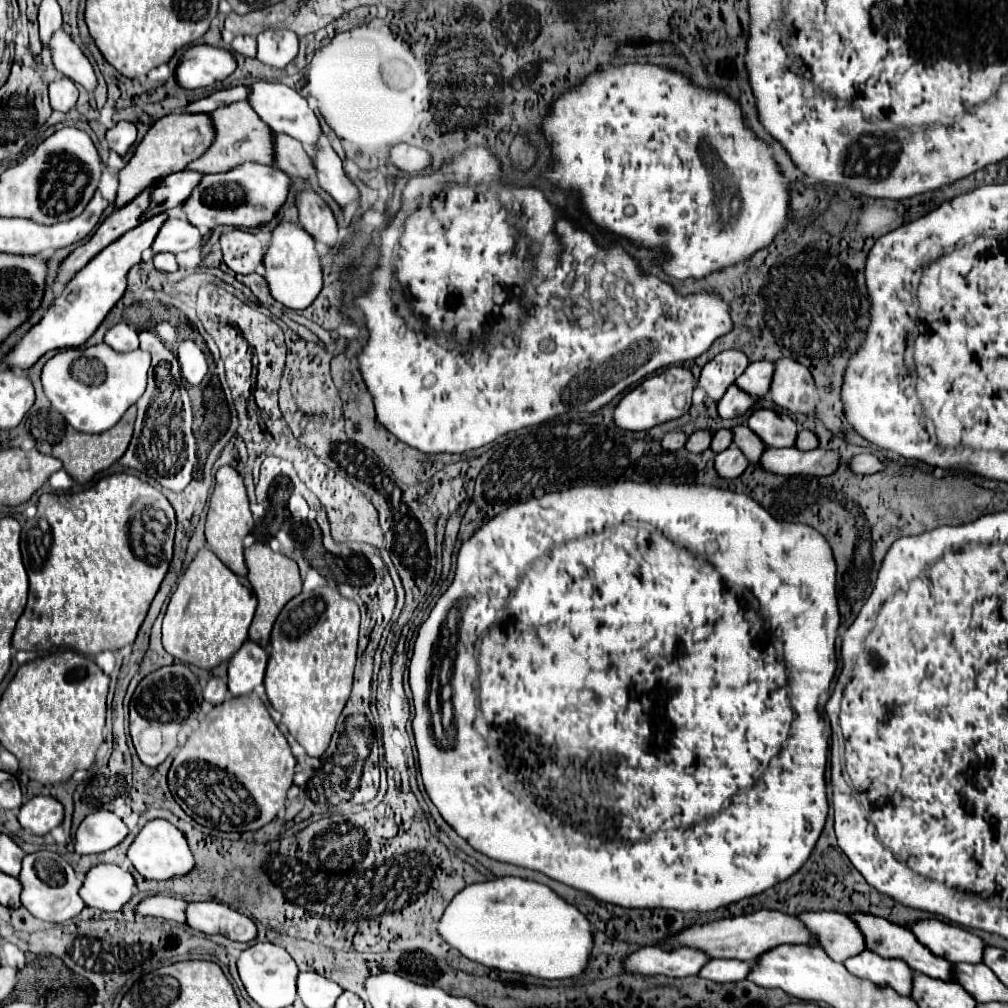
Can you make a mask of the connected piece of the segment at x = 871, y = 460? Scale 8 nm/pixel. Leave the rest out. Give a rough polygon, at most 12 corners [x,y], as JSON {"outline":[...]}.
{"outline":[[859,454],[847,462],[855,474],[873,474],[883,464],[873,454]]}

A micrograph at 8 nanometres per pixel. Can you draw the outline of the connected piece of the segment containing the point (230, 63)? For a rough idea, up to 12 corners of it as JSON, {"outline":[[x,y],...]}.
{"outline":[[191,46],[175,70],[181,88],[225,80],[237,62],[215,46]]}

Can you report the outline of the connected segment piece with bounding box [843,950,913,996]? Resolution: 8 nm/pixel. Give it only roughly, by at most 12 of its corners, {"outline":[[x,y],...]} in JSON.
{"outline":[[869,950],[843,966],[861,980],[909,996],[913,970]]}

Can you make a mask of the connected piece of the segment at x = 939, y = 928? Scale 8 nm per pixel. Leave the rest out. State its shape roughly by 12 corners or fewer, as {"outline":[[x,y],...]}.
{"outline":[[937,918],[909,930],[935,956],[981,962],[985,942]]}

